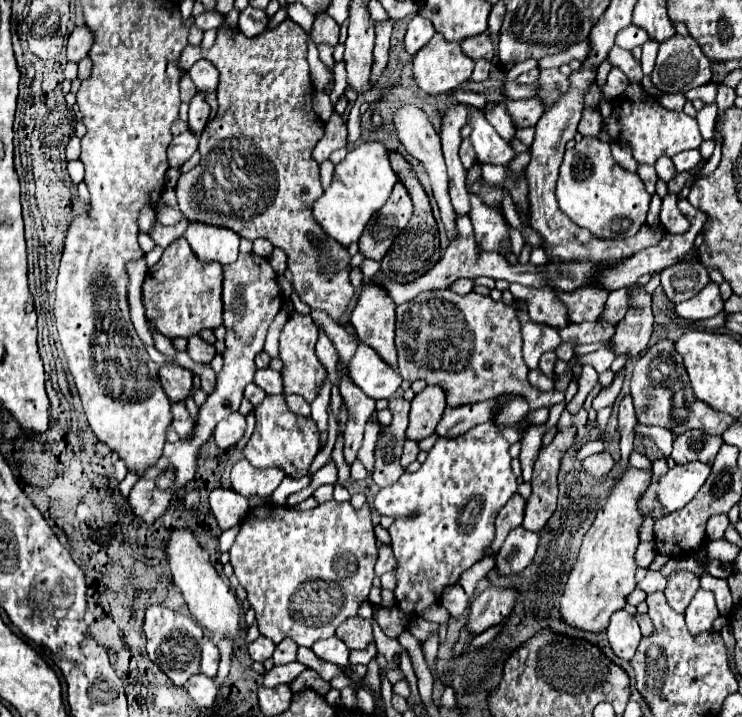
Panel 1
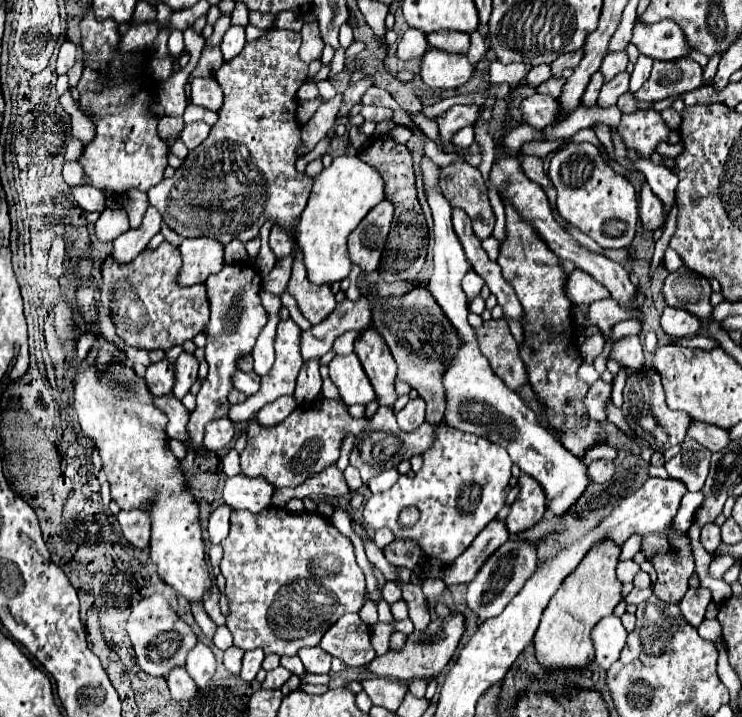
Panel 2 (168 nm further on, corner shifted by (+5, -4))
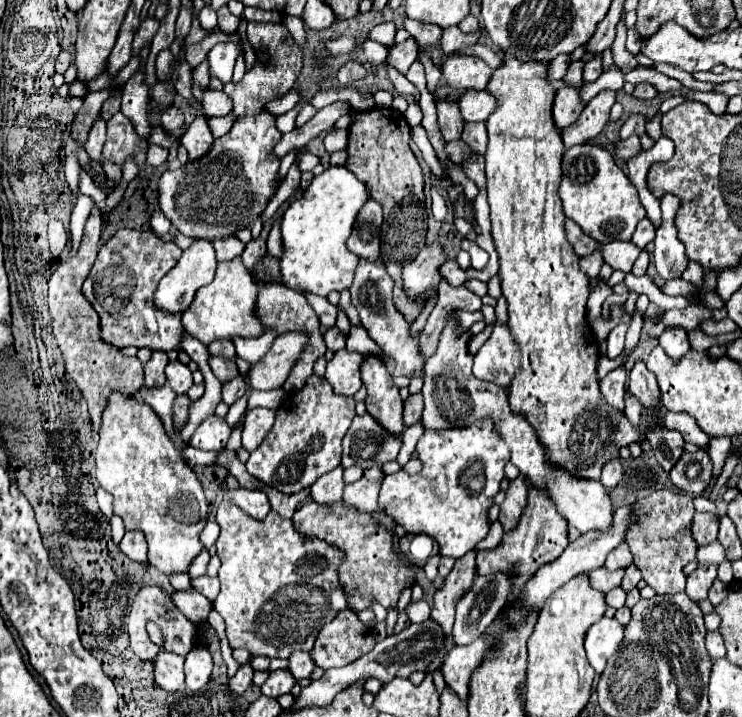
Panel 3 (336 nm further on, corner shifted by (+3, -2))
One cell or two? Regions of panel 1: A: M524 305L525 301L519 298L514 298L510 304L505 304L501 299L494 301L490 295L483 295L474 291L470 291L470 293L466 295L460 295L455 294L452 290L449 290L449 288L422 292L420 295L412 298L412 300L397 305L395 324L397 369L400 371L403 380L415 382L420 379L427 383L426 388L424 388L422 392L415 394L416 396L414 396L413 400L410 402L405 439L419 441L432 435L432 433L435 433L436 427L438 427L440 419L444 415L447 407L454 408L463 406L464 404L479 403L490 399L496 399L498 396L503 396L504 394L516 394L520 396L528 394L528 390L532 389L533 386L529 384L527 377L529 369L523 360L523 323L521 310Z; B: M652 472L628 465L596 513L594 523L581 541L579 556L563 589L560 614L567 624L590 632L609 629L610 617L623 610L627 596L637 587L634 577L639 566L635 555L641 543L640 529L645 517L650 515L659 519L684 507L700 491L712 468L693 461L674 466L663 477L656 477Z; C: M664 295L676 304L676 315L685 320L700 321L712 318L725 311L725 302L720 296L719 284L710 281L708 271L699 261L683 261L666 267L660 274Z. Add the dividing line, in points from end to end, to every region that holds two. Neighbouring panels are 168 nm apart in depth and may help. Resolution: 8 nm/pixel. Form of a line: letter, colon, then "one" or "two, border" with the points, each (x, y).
A: two, border (427, 385), (438, 385), (443, 390), (447, 406)
B: two, border (653, 475), (648, 489), (639, 498), (638, 507), (644, 517)
C: two, border (709, 280), (691, 297), (676, 305)

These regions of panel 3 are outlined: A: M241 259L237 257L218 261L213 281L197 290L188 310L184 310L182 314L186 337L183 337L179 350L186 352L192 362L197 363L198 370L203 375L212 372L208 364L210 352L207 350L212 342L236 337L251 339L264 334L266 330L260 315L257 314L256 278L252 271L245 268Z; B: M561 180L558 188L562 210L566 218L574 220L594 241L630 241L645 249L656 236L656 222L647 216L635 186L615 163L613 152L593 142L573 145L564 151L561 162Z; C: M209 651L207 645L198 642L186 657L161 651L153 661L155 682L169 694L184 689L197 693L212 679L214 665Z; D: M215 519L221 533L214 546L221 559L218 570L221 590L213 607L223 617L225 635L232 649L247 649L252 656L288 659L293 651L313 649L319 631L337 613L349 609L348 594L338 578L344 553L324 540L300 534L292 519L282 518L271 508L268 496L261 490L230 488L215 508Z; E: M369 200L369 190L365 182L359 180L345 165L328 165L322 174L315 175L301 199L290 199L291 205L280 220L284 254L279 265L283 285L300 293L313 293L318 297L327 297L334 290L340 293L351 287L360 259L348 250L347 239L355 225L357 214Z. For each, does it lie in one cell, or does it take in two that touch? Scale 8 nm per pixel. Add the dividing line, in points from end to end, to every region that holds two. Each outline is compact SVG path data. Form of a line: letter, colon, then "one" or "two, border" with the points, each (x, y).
A: two, border (186, 335), (189, 334), (196, 338), (206, 347)
B: two, border (646, 215), (634, 227), (630, 241)
C: two, border (186, 657), (183, 662), (186, 688)
D: two, border (225, 495), (230, 502), (257, 519), (265, 517), (271, 508)
E: one

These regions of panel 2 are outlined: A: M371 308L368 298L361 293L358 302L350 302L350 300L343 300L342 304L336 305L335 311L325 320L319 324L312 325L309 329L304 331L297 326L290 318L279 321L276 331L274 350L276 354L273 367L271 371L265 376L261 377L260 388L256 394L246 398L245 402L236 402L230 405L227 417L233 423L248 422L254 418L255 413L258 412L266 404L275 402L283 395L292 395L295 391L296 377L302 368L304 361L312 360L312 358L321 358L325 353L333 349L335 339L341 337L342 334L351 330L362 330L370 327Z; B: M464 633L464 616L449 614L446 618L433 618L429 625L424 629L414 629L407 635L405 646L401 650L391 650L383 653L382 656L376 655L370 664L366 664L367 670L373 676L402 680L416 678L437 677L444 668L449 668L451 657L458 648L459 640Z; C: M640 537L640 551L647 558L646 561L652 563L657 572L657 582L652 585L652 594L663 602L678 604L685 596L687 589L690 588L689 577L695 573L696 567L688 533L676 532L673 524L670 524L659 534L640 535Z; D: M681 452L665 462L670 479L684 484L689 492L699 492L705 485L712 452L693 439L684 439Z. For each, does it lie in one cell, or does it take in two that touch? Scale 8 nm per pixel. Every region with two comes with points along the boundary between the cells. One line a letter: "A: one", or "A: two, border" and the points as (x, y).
A: two, border (302, 331), (299, 334), (299, 355), (303, 361)
B: one
C: one
D: one

